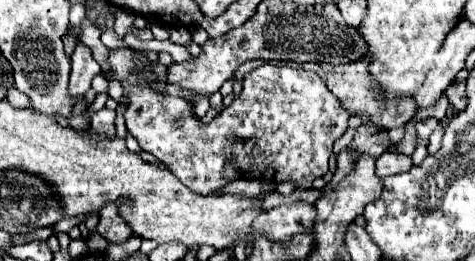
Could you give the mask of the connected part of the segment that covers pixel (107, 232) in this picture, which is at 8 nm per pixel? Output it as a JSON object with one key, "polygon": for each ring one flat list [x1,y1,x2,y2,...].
{"polygon":[[107,204,101,214,99,214,99,234,109,242,109,244,123,244,131,238,131,228,127,222,117,214,117,204]]}

